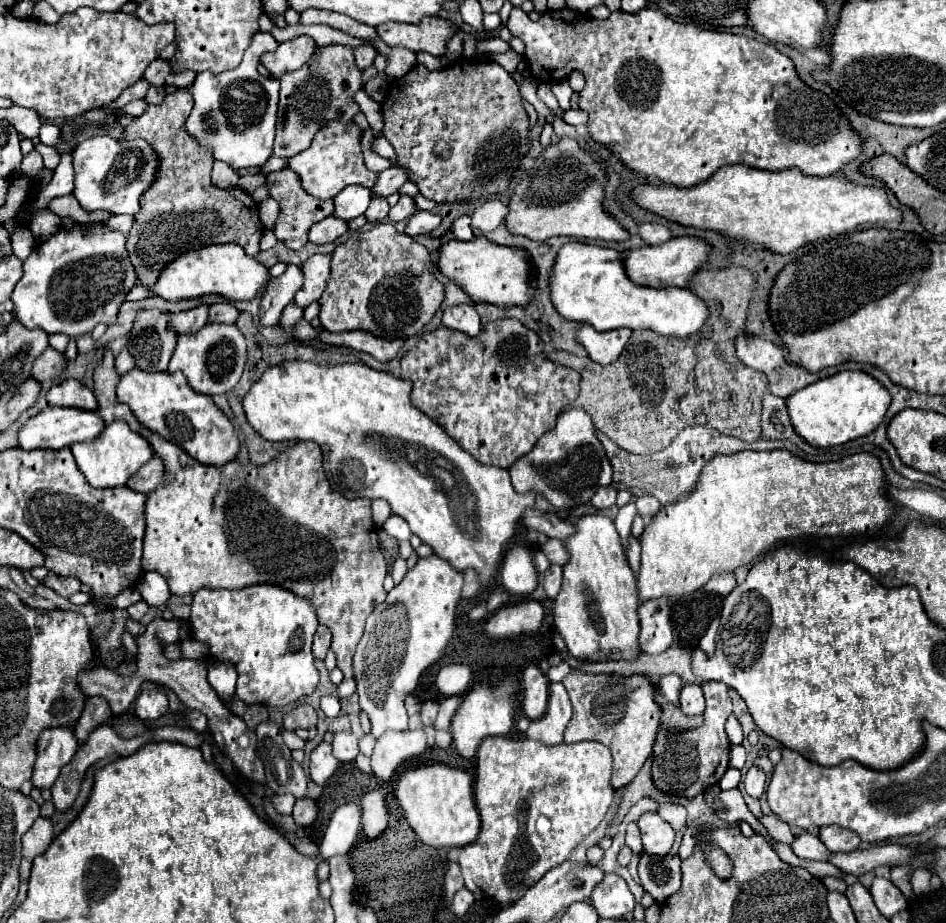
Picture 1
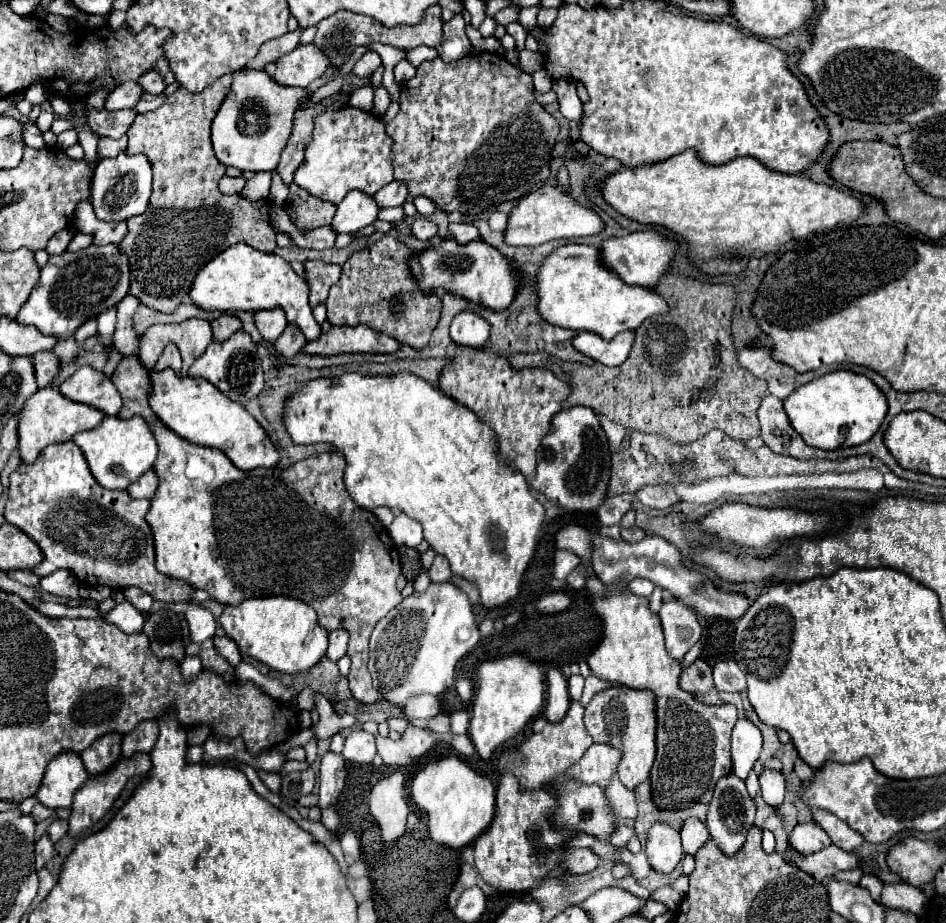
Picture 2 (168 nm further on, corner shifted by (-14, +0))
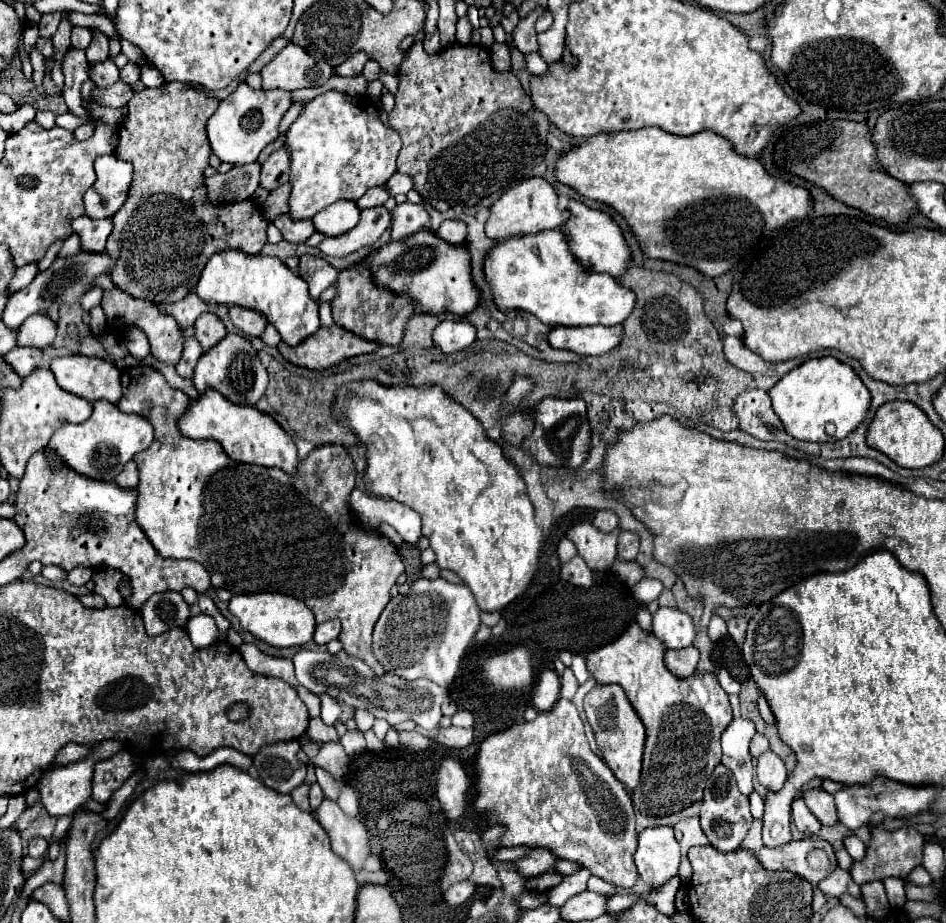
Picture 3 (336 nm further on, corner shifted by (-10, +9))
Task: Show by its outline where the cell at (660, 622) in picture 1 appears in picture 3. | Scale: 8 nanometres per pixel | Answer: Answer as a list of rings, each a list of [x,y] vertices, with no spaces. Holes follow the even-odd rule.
[[[660,607],[654,613],[654,631],[658,641],[668,649],[684,649],[696,639],[694,621],[672,607]]]

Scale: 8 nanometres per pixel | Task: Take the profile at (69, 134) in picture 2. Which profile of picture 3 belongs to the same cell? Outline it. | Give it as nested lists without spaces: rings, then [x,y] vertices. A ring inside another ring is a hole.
[[[64,113],[64,115],[58,115],[58,119],[56,119],[56,125],[58,125],[58,127],[70,129],[70,131],[74,131],[76,127],[86,125],[86,123],[94,123],[94,117],[92,117],[92,115],[78,117],[78,115],[72,115],[72,113]]]

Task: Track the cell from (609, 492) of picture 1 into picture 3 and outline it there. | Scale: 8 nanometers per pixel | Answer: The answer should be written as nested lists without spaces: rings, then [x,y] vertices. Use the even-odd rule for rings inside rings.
[[[596,511],[592,525],[602,533],[612,533],[618,527],[618,517],[612,511]]]

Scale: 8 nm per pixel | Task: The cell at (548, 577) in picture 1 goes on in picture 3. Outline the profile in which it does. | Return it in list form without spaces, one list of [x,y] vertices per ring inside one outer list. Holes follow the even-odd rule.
[[[576,555],[576,557],[570,559],[568,563],[564,563],[560,575],[562,575],[564,581],[568,581],[568,583],[572,583],[572,585],[576,585],[576,587],[590,587],[592,581],[594,581],[592,571],[588,569],[586,561],[584,561],[580,555]]]

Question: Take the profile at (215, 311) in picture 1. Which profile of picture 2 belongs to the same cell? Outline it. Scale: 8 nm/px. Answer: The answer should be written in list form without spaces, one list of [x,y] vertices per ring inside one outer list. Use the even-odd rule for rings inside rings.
[[[222,314],[220,318],[212,320],[212,330],[214,330],[214,340],[222,342],[226,338],[230,338],[236,330],[242,328],[242,320],[236,318],[236,316],[230,316],[230,314]]]

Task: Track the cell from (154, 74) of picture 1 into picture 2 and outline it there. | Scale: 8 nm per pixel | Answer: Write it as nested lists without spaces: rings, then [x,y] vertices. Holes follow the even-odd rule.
[[[156,70],[148,72],[148,76],[142,76],[140,78],[140,86],[144,88],[144,92],[152,92],[152,94],[162,94],[166,90],[164,76],[158,74]]]

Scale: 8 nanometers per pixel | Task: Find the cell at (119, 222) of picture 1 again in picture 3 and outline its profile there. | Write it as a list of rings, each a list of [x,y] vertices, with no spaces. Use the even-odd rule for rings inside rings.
[[[86,215],[72,221],[74,233],[80,237],[80,251],[88,253],[102,253],[106,247],[106,239],[112,233],[110,219],[88,219]]]

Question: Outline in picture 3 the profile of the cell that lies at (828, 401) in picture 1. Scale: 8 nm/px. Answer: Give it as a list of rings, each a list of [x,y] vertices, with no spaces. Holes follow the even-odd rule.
[[[834,357],[808,359],[788,371],[770,391],[774,413],[780,417],[788,435],[804,441],[832,441],[844,439],[866,417],[870,395],[860,377],[850,365]]]

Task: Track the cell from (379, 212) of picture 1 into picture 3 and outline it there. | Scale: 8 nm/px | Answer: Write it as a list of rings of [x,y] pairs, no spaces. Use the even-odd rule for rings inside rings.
[[[384,205],[380,207],[372,207],[368,211],[362,211],[360,221],[354,229],[350,229],[348,233],[340,235],[340,237],[328,237],[324,239],[318,249],[324,255],[348,255],[352,251],[358,251],[360,247],[372,245],[386,229],[390,227],[390,213]]]

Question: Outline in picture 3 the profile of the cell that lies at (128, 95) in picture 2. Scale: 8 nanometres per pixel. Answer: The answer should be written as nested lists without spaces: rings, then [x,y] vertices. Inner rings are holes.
[[[110,59],[104,61],[104,63],[94,63],[90,67],[90,79],[98,87],[108,87],[108,85],[116,83],[118,81],[118,75],[120,75],[120,71],[118,71],[118,67]]]

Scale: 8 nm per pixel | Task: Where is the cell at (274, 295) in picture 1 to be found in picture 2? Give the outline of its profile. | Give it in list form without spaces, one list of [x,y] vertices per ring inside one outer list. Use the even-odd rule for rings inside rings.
[[[270,308],[270,310],[260,310],[256,312],[256,326],[260,330],[260,334],[264,336],[264,340],[274,342],[282,330],[286,328],[286,316],[282,308]]]

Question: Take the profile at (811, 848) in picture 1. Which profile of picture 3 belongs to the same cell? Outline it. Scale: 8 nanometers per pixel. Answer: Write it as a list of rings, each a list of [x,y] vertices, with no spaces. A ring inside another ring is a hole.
[[[796,797],[792,803],[792,821],[794,821],[796,829],[806,835],[818,835],[818,831],[822,827],[820,821],[814,817],[814,813],[806,807],[802,797]]]

